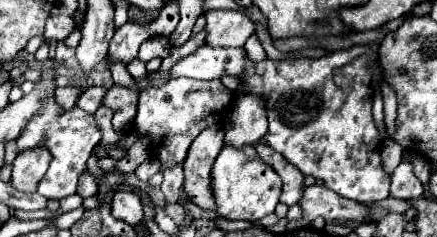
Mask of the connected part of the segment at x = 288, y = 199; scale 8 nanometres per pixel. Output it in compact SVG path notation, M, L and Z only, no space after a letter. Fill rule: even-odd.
M257 144L257 154L281 176L283 180L283 194L281 194L281 202L287 206L293 206L301 200L301 194L305 192L305 184L303 184L303 174L289 164L279 152L275 152L271 146L267 144Z

